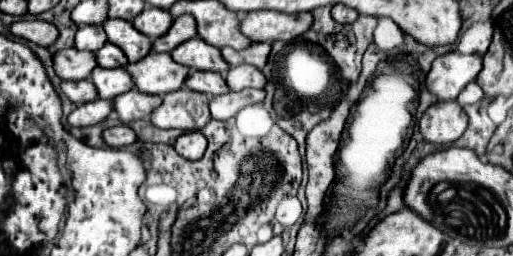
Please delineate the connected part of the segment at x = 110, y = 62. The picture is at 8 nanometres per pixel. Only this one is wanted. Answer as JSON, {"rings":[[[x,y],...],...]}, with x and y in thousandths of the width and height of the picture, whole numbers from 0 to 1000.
{"rings":[[[207,164],[191,203],[187,203],[187,242],[195,266],[234,266],[246,258],[250,234],[238,211],[238,195],[214,164]]]}

